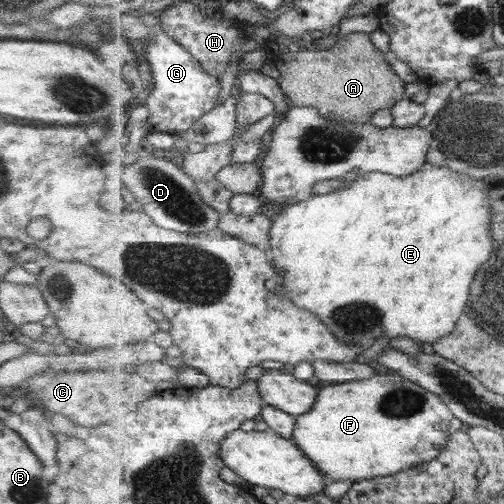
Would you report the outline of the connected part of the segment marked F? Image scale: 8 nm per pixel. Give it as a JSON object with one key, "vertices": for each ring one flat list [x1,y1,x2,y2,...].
{"vertices":[[394,371,369,380,332,383,319,390,313,410,297,417,292,439,327,477,324,481,329,486,342,480,355,482,392,476,435,460,450,441,450,434,464,429,465,423,453,414,441,396]]}

